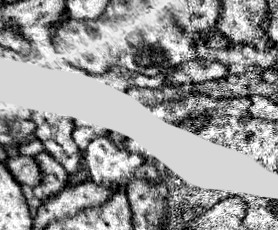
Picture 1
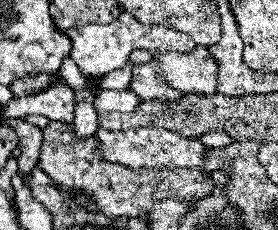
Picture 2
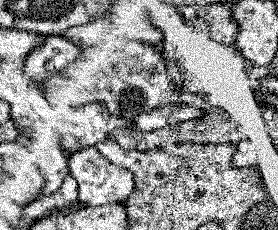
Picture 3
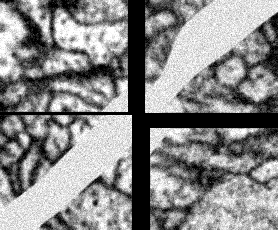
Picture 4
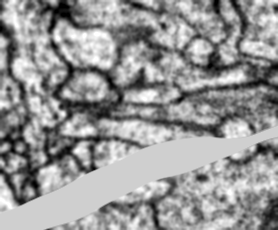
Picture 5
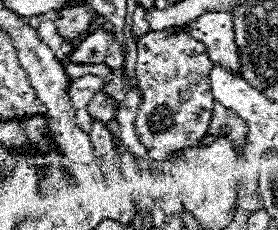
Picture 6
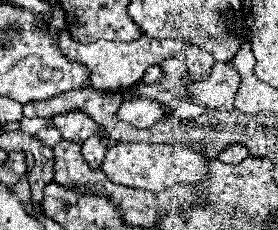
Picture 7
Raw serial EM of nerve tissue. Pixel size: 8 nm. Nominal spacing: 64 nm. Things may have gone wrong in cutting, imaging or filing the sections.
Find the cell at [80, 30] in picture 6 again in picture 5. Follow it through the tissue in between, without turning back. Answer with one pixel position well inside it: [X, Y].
[14, 162]

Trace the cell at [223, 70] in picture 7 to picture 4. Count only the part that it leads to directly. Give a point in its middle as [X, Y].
[261, 83]

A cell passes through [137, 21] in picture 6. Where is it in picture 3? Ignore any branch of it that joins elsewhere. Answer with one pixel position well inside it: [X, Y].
[5, 133]

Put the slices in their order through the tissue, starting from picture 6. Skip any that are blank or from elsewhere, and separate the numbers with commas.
6, 1, 3, 5, 4, 7, 2

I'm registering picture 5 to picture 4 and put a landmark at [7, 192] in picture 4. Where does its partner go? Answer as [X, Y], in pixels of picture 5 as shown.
[10, 197]

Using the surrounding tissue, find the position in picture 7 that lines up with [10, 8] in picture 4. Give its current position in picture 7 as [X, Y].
[16, 28]

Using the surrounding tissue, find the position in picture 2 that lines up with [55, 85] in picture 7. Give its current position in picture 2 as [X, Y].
[39, 70]

